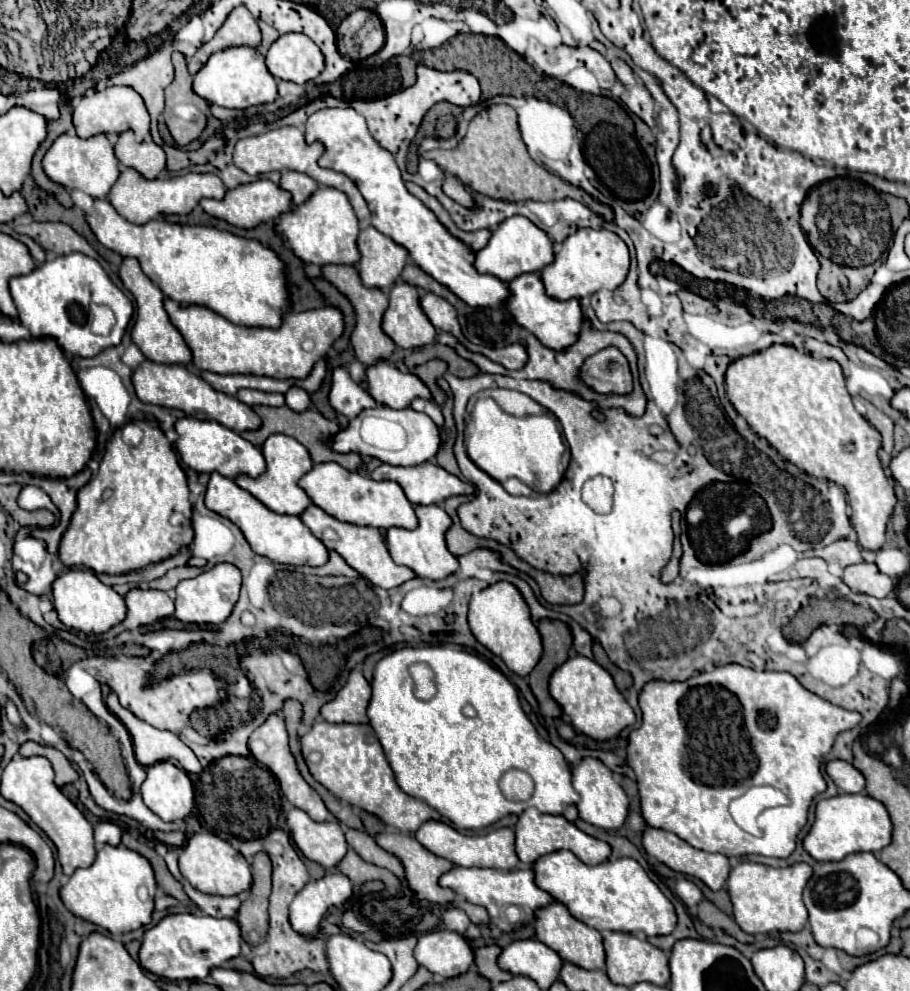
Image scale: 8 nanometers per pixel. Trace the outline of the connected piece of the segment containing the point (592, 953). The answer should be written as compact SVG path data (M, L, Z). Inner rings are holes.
M554 902L536 912L536 938L540 942L546 942L546 946L550 946L554 952L558 952L558 956L566 962L572 962L584 970L606 970L602 934L596 928L590 928L584 922L576 920L568 912L568 908L560 902Z

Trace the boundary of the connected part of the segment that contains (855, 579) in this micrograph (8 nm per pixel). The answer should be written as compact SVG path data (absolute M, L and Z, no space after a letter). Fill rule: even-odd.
M854 564L844 570L842 580L850 586L854 592L862 592L874 598L886 598L894 590L894 580L886 574L882 574L876 564Z

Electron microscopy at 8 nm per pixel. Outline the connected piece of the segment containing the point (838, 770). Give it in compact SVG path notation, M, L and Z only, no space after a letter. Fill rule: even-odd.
M832 760L826 764L826 774L834 780L834 784L848 792L848 794L858 794L864 790L864 776L850 764L844 760Z

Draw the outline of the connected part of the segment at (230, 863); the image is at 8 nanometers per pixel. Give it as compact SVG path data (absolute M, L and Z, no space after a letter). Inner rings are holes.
M210 832L194 834L180 854L180 872L182 876L200 892L212 896L238 896L252 886L252 870L244 856L234 850L226 840Z

